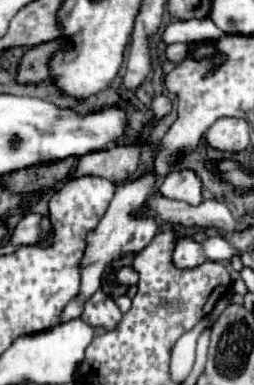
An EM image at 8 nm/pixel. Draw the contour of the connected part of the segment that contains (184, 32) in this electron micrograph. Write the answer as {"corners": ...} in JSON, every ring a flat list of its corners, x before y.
{"corners":[[209,18,203,20,177,20,173,24,167,26,167,30,163,32,163,42,165,44,175,44,175,42,183,42,183,44,191,44,191,42,199,42,199,40,215,40,225,36,223,30,219,30]]}

